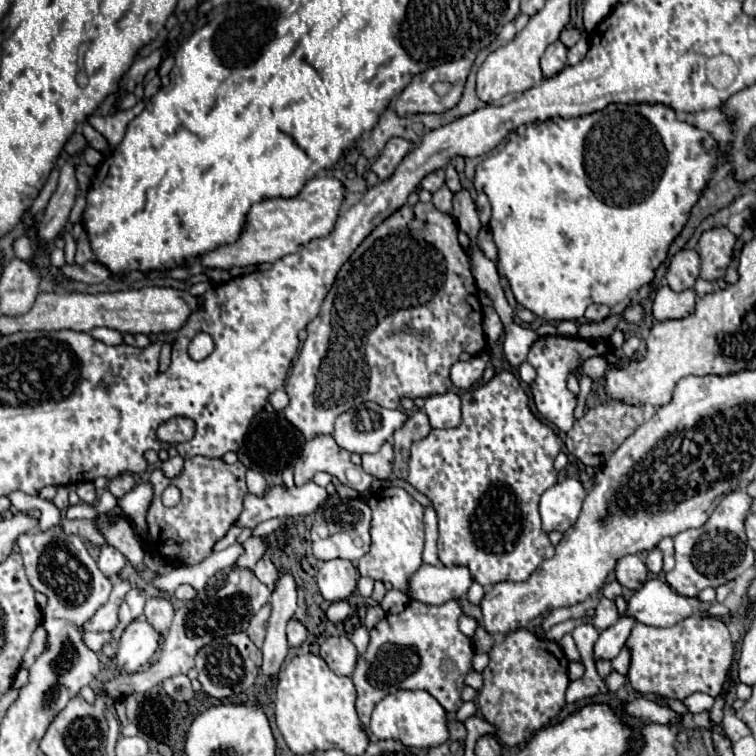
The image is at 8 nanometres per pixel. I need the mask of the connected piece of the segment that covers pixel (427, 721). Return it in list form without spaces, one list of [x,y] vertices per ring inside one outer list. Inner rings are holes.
[[[398,691],[398,693],[384,697],[374,707],[368,729],[378,739],[398,739],[408,747],[420,747],[420,749],[428,749],[432,745],[440,745],[440,743],[448,741],[446,711],[426,691]]]

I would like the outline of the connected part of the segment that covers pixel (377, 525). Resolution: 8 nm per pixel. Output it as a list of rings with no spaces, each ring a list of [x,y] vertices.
[[[388,487],[372,493],[366,501],[372,509],[372,545],[370,551],[358,561],[358,571],[360,575],[368,575],[384,583],[388,581],[394,589],[404,591],[404,581],[408,581],[408,577],[412,577],[412,573],[416,573],[422,565],[424,507],[400,487]]]

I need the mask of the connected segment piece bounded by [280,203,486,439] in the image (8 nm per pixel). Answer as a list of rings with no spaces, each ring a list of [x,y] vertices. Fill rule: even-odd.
[[[418,203],[414,207],[404,205],[398,211],[394,211],[350,255],[348,263],[336,275],[336,281],[334,281],[332,289],[328,291],[320,313],[306,325],[306,331],[308,331],[308,339],[302,343],[298,359],[294,361],[292,373],[288,375],[286,387],[284,387],[288,397],[290,397],[290,403],[280,411],[290,425],[294,425],[298,431],[302,431],[302,435],[306,439],[312,439],[316,435],[330,435],[332,429],[334,429],[334,419],[340,413],[344,413],[344,411],[348,411],[348,409],[352,409],[356,405],[362,405],[366,401],[374,401],[374,403],[378,403],[380,407],[386,407],[386,409],[398,409],[400,407],[400,403],[398,403],[400,397],[416,399],[416,397],[430,397],[430,395],[446,393],[452,387],[450,367],[458,361],[460,353],[468,351],[470,355],[474,355],[474,353],[480,353],[486,347],[486,337],[484,337],[484,331],[482,331],[482,305],[478,301],[478,289],[476,289],[474,277],[470,273],[468,255],[458,243],[458,227],[456,227],[454,217],[448,215],[448,213],[442,213],[432,203]],[[336,309],[342,311],[342,321],[338,321],[334,325],[332,321],[334,321],[334,311]]]

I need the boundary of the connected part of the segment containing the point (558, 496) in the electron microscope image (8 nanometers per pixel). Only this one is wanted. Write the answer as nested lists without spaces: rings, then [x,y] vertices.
[[[564,479],[562,483],[556,483],[554,487],[546,489],[540,497],[542,531],[564,533],[566,529],[570,529],[580,515],[584,495],[586,491],[576,479]]]

